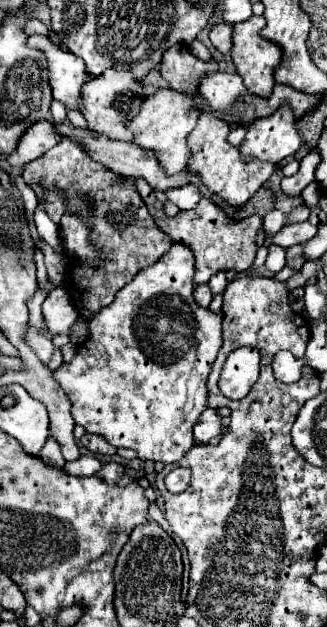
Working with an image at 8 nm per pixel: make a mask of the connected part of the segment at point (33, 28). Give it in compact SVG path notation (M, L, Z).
M35 18L31 19L24 27L24 32L28 36L38 34L48 36L48 38L50 38L50 35L47 31L48 28L46 27L46 25L43 24L40 20Z

